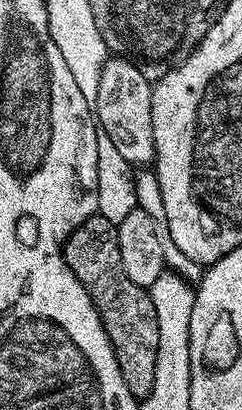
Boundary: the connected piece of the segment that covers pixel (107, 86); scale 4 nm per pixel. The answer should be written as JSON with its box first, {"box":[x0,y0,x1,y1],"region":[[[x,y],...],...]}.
{"box":[94,57,156,169],"region":[[[110,57],[104,62],[102,81],[98,81],[98,97],[94,104],[94,118],[115,148],[133,168],[139,169],[156,158],[154,125],[152,124],[153,84],[128,59]]]}

